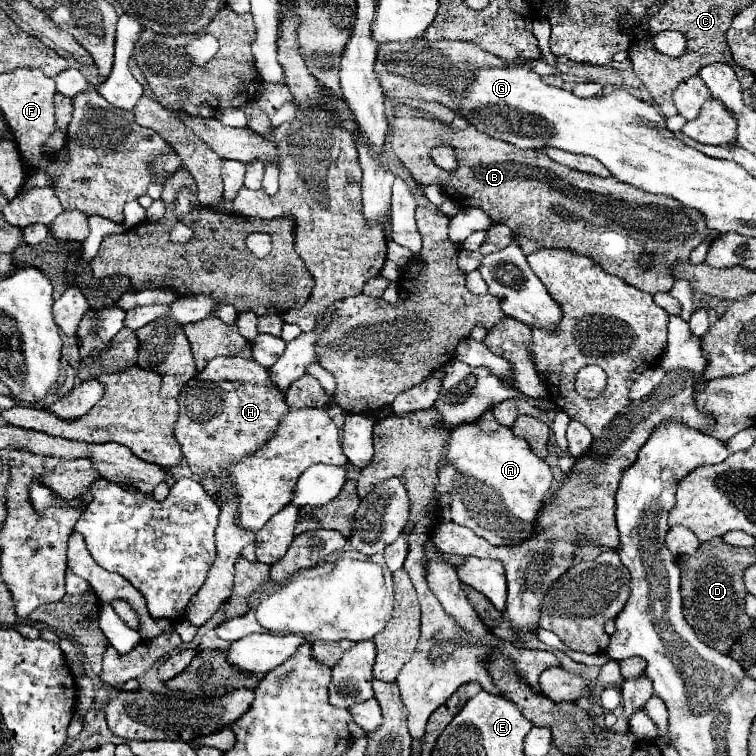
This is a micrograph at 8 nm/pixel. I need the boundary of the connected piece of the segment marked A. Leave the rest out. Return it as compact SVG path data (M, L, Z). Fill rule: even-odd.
M485 412L475 424L451 430L447 460L439 466L437 490L453 496L452 521L471 528L493 546L521 544L535 534L535 522L551 494L551 486L553 474L549 464L539 460L523 438L499 426L491 412Z

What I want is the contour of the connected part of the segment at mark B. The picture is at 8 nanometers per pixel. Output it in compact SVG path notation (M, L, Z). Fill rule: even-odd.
M405 104L395 106L389 144L419 184L437 184L457 206L479 208L493 224L509 226L513 242L521 246L525 256L539 248L575 250L591 256L605 272L649 294L669 292L673 286L673 266L687 262L691 250L707 236L711 240L719 236L703 228L699 212L683 208L683 204L669 196L643 192L613 176L599 178L561 166L539 150L519 150L513 144L479 132L475 126L455 130L451 124ZM437 146L451 146L455 150L455 170L443 170L433 162L431 148ZM641 256L653 256L651 264L641 266Z

